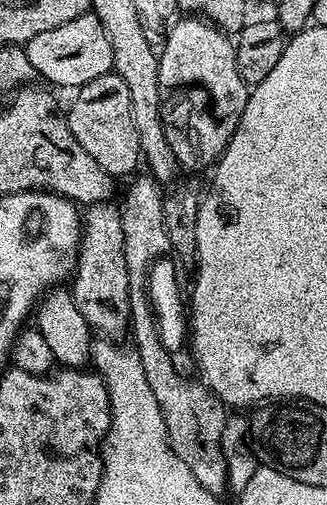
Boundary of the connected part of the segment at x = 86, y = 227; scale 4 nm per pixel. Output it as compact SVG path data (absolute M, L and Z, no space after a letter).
M116 203L90 204L84 209L71 291L75 306L79 306L79 314L87 318L89 327L98 337L117 342L124 332L126 335L130 331L127 254L123 254L123 222Z

